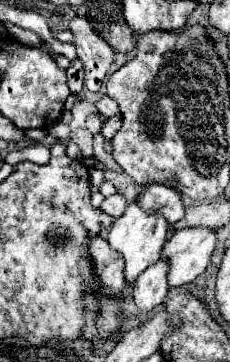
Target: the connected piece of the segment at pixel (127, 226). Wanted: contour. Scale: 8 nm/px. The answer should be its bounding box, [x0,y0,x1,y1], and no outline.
[108,200,168,284]

